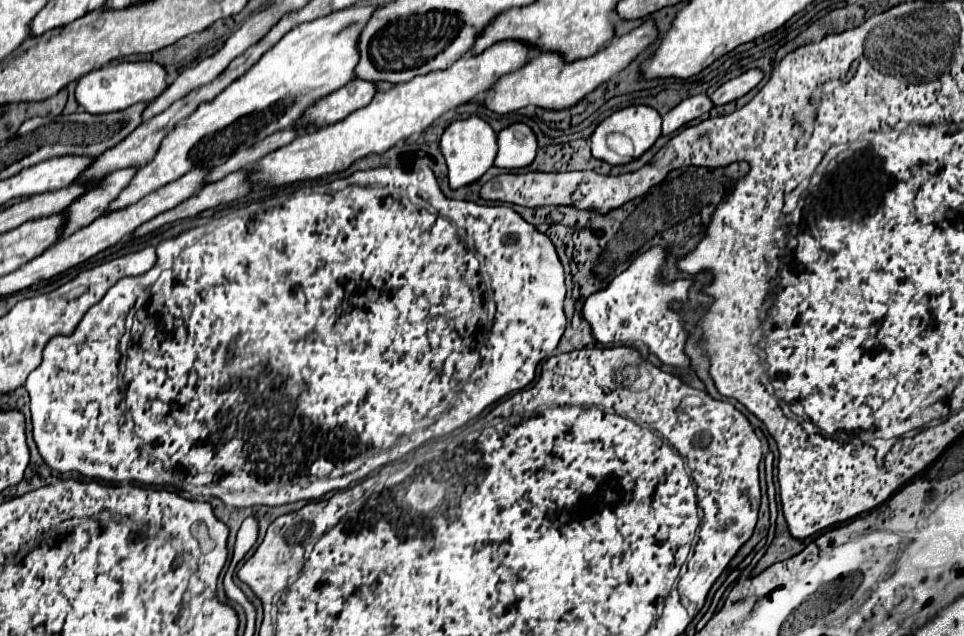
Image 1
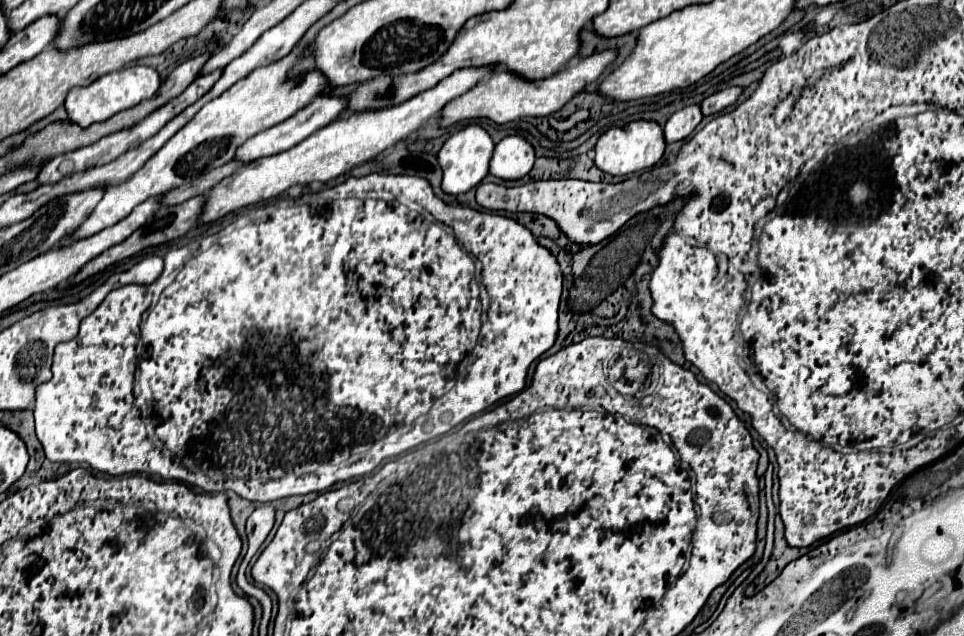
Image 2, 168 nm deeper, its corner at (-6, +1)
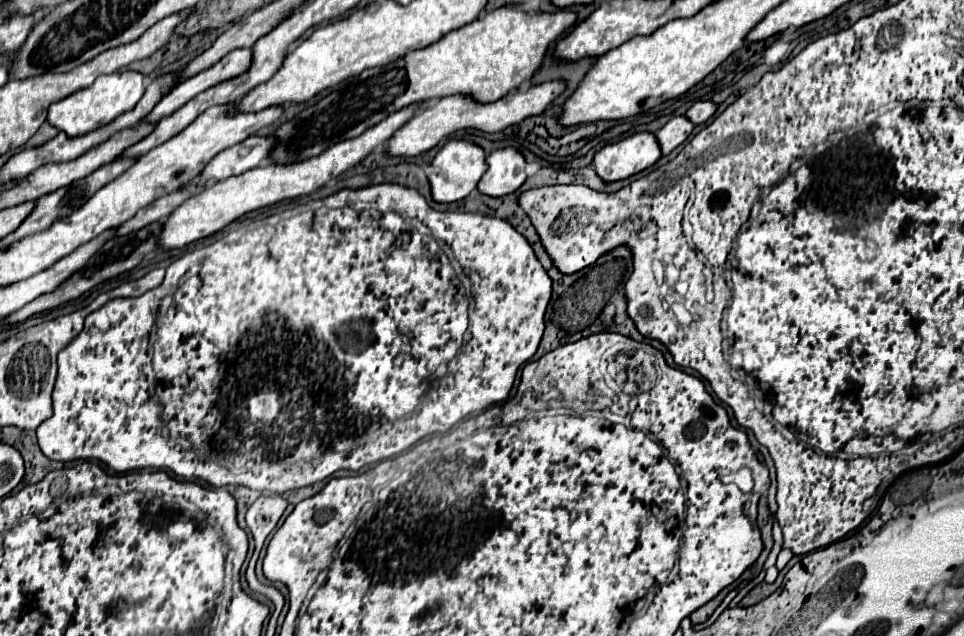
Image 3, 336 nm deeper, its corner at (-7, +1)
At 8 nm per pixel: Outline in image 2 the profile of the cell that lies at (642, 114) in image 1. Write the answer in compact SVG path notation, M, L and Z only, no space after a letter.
M629 122L623 128L609 128L597 142L595 146L595 166L607 174L633 174L645 168L655 166L665 150L665 138L663 130L657 122Z

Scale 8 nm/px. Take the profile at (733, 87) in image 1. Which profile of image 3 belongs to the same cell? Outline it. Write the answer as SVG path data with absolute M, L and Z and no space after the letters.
M700 100L700 102L696 102L696 104L686 112L686 116L688 116L694 124L702 124L702 122L706 122L706 120L716 112L716 108L718 108L716 102L712 102L712 100Z

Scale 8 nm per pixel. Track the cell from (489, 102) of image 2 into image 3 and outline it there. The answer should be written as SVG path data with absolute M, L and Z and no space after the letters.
M552 80L552 82L544 82L544 84L532 84L524 92L522 90L510 92L490 104L476 102L468 94L454 94L454 96L440 98L438 102L434 102L430 106L422 106L416 112L416 116L410 122L406 122L402 126L402 130L396 132L396 136L390 138L388 152L392 156L416 156L416 154L422 154L422 152L434 148L444 136L450 136L464 128L478 128L484 132L502 132L504 128L508 128L512 124L518 124L530 116L542 114L554 102L554 98L558 98L564 90L566 90L564 80Z

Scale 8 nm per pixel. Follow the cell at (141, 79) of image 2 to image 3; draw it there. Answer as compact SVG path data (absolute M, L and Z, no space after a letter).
M124 70L124 72L104 74L104 76L98 76L92 86L78 90L60 102L54 102L48 108L48 122L54 124L58 130L66 132L68 136L82 136L86 132L92 132L92 130L98 130L98 128L110 124L120 114L132 110L138 104L138 100L142 98L144 90L146 90L146 86L144 86L142 72Z

